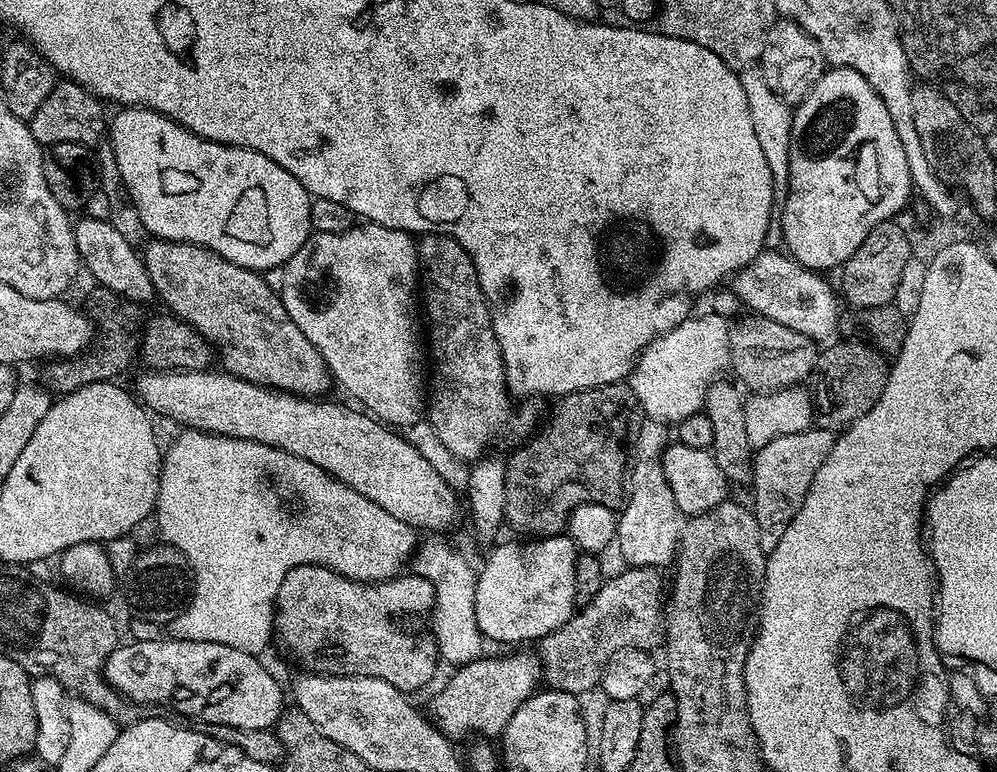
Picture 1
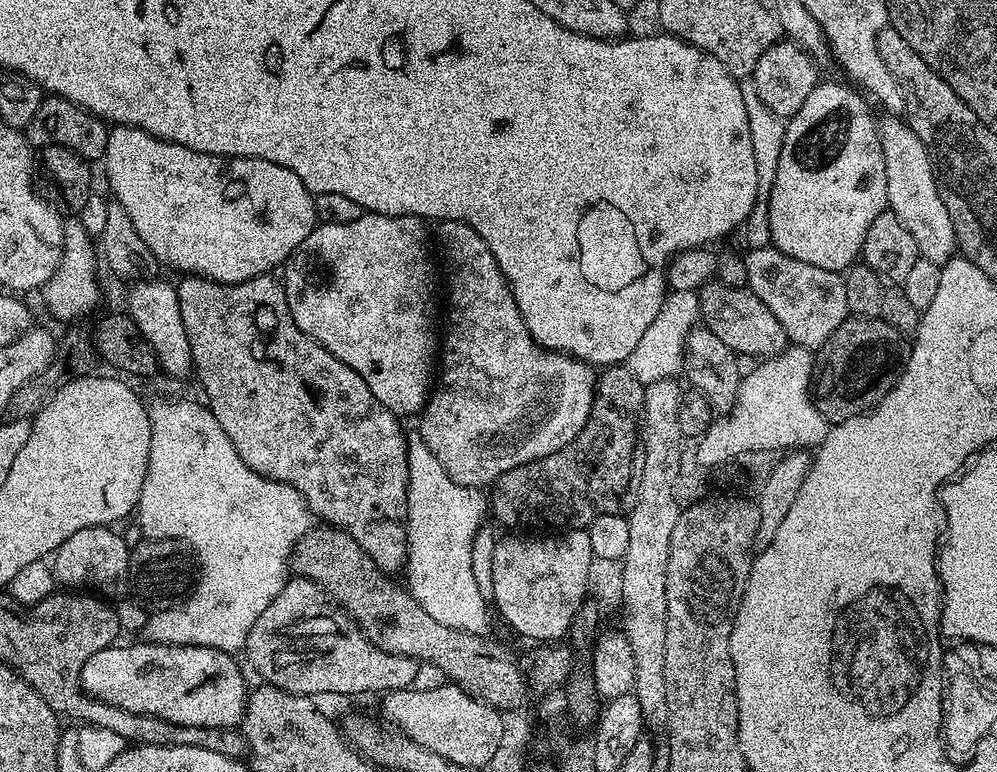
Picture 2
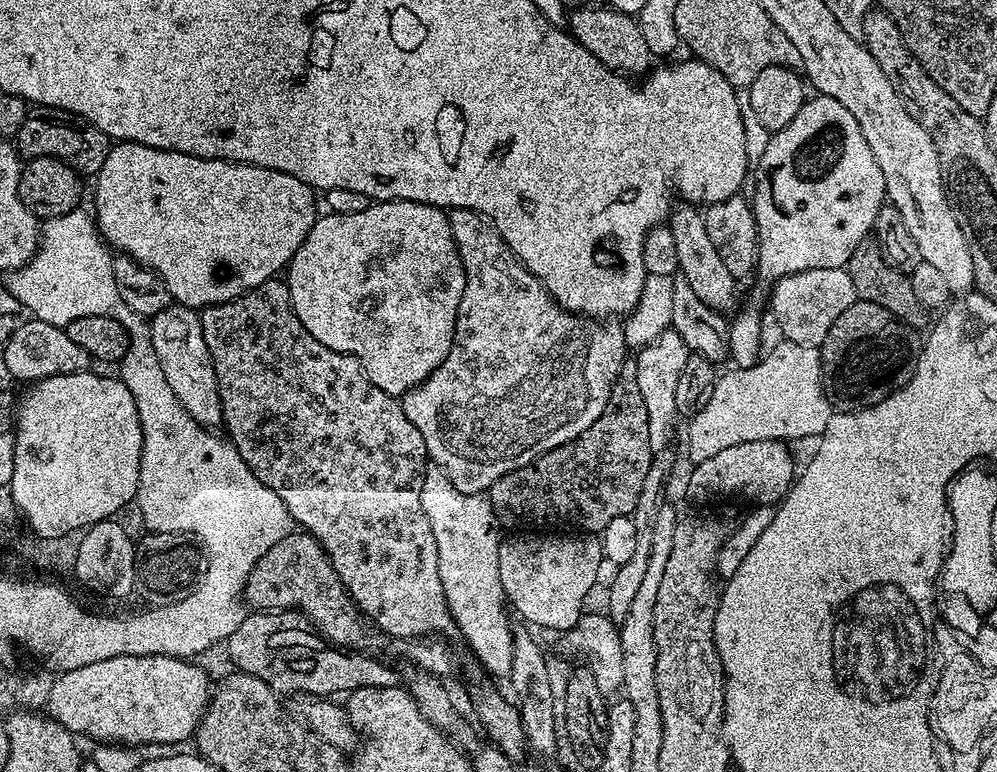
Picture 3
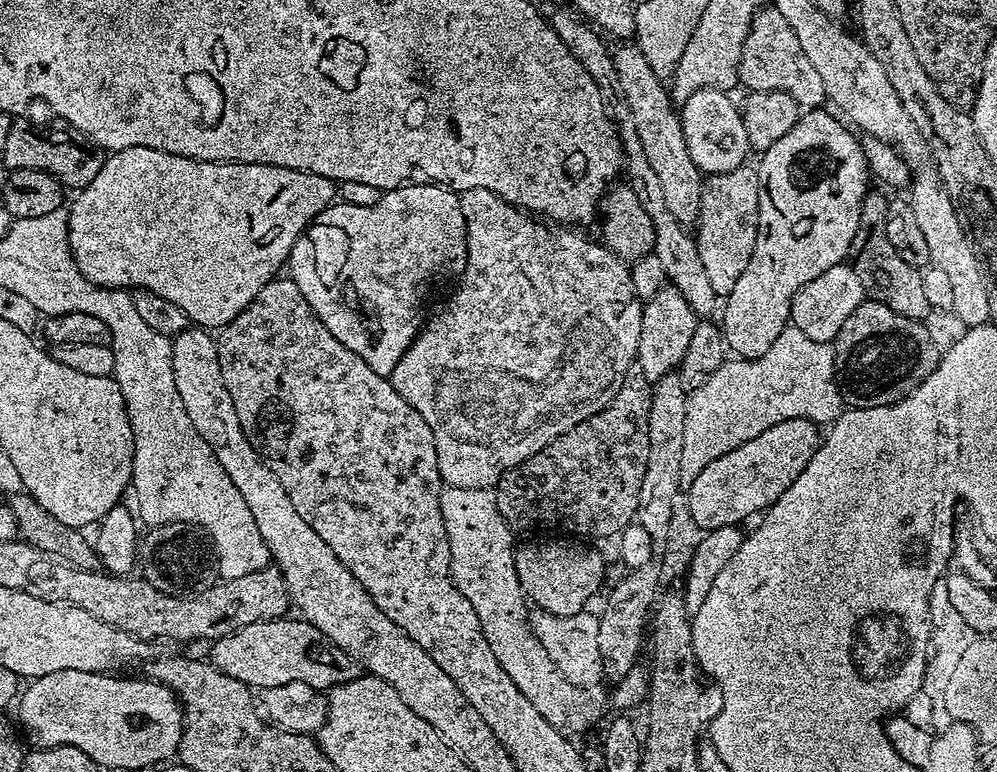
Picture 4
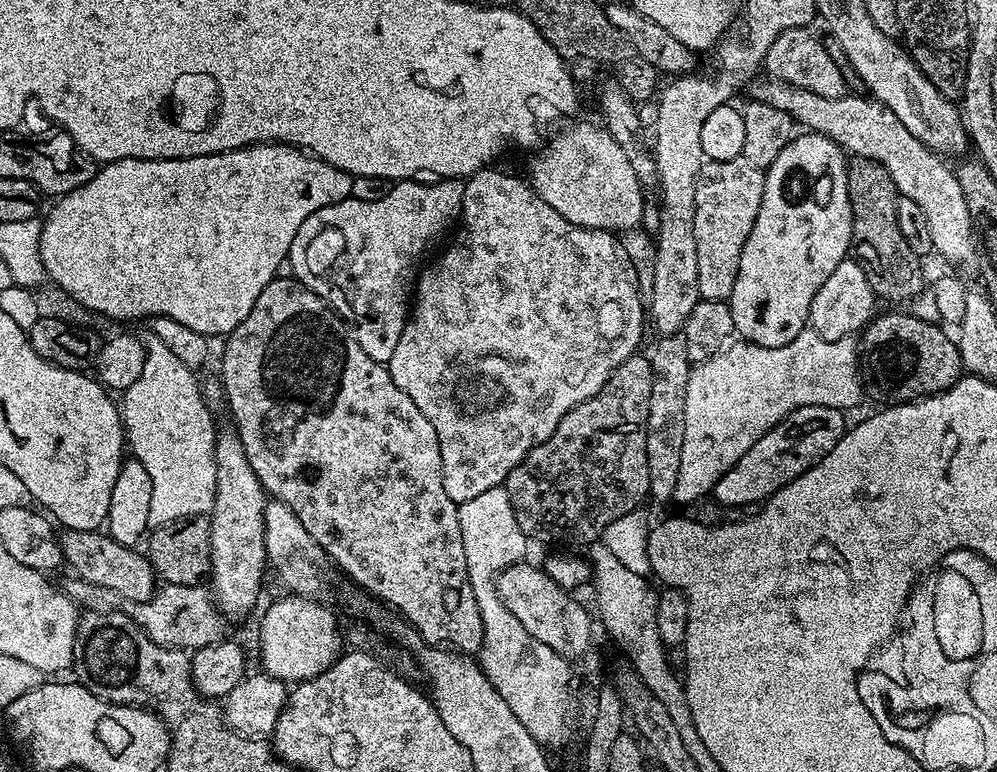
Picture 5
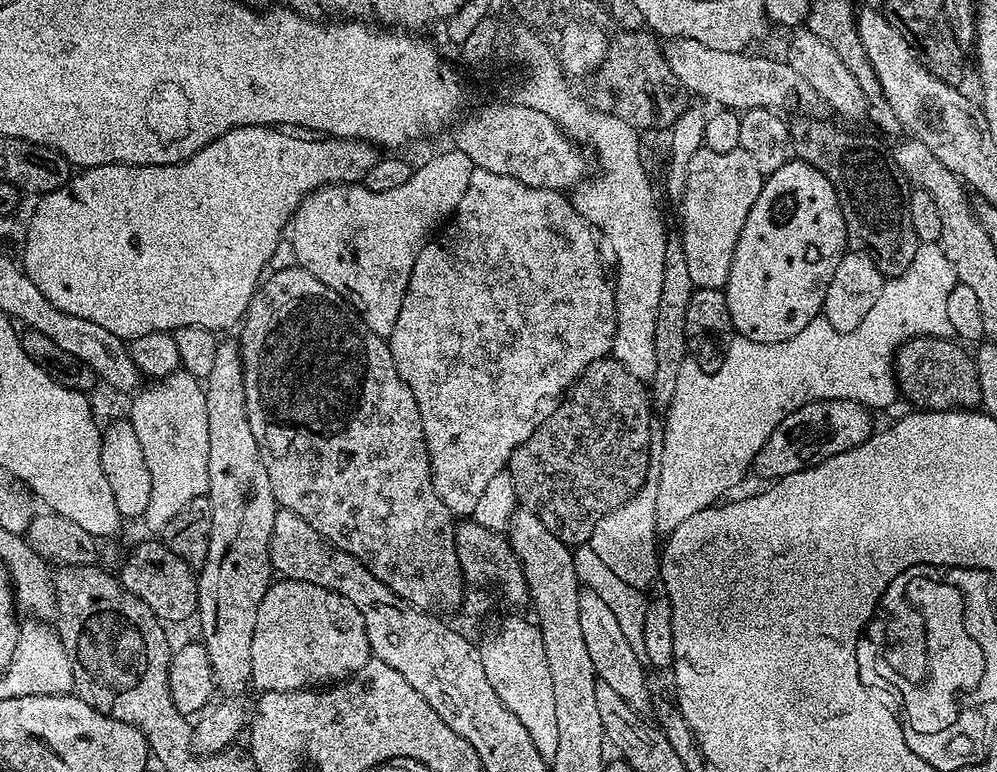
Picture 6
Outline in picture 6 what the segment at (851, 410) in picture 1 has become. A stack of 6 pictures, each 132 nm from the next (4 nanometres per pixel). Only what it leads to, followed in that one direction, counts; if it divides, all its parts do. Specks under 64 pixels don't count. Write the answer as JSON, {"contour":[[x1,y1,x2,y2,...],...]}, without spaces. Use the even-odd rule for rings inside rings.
{"contour":[[914,336,900,345,894,361,899,395,913,400,920,410,951,412,972,410,980,404,980,387,975,359,955,339,943,336]]}

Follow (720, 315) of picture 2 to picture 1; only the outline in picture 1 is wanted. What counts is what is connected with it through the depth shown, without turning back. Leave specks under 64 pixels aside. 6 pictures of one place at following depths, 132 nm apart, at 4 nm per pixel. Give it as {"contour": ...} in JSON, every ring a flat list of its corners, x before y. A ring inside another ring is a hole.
{"contour":[[748,314,745,317,745,320,733,323,728,333,730,368,731,371,736,371,735,379,745,389,753,388,753,393,763,394,777,392,783,388,795,388,803,385,803,380,807,376,809,379,815,373,817,341,806,338,806,334,798,334,790,330,790,326,782,326,782,322,774,322,765,316]]}

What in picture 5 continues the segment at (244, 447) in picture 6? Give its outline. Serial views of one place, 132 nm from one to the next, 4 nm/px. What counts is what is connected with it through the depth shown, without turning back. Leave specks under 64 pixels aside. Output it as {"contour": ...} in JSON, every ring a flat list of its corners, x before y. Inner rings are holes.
{"contour":[[229,430,229,432,221,431,219,435,216,437,216,493,214,494,214,506,212,507,212,511,210,513,210,519,212,521,212,533,210,534,210,542,212,543,212,570,210,573,210,591,212,593,213,600,216,601,216,607,220,609,221,617,229,618,228,616,244,616,248,611,251,610,252,607,256,604,256,599,260,596,260,583,264,580,264,568,266,572,266,565,268,564,268,555,266,554,266,546,264,545,264,505,266,503,266,493,262,485,260,485,260,479,254,474,254,470,250,466,250,462,246,456,246,450,242,446,242,442,240,441,240,433,235,430]]}

